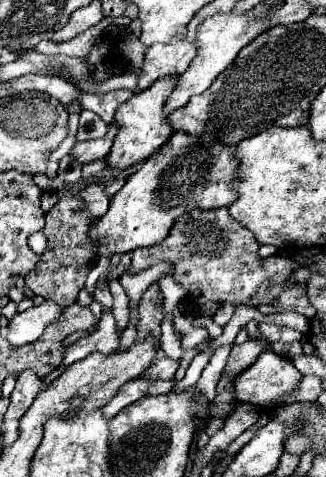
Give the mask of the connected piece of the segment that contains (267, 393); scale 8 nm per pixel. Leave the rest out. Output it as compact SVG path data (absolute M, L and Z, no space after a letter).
M266 349L266 353L262 353L254 365L250 365L250 369L238 375L234 393L240 403L268 407L280 395L292 391L300 379L302 375L290 363L290 359Z

